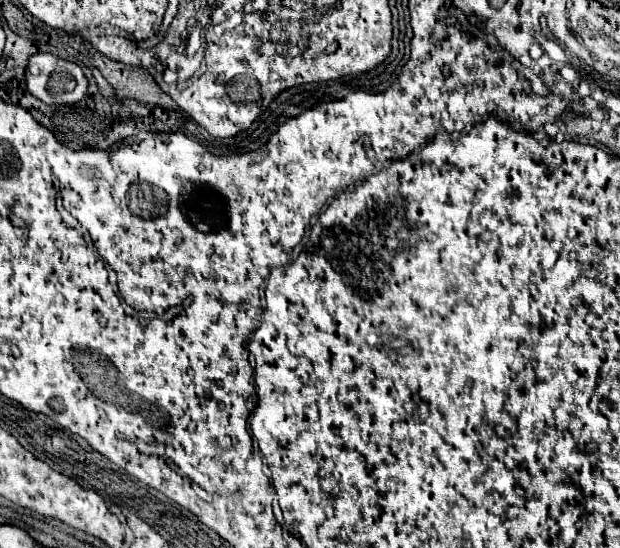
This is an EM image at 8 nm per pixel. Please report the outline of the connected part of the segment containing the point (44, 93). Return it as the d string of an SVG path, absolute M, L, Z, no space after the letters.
M36 53L36 79L28 91L48 105L74 105L84 99L88 79L76 63L52 53Z

